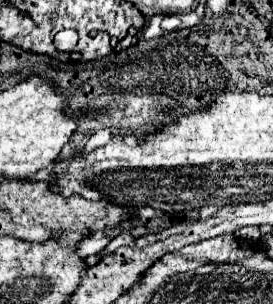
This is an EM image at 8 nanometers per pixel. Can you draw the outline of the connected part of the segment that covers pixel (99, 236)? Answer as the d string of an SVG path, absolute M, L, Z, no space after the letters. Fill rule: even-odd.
M98 231L84 239L76 248L76 252L84 259L104 249L115 238L114 233Z

